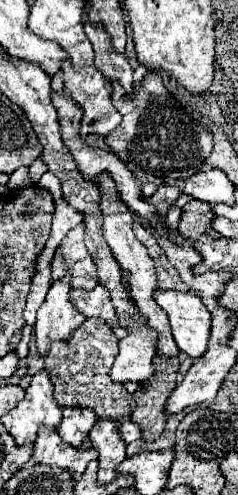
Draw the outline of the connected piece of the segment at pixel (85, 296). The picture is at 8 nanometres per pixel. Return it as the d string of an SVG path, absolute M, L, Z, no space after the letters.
M96 285L92 291L72 289L70 297L72 297L72 303L76 305L76 309L80 313L84 313L86 317L100 317L100 319L104 319L114 329L114 335L118 339L122 339L126 335L124 327L118 321L114 305L110 301L110 293L106 291L104 285Z

